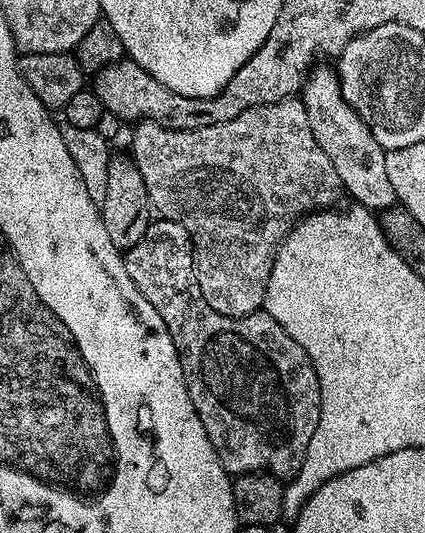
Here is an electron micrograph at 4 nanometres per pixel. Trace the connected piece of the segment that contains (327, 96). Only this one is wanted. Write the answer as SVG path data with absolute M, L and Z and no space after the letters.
M317 65L315 69L305 78L302 87L302 101L306 108L306 116L310 120L310 128L314 132L314 140L330 156L330 164L334 164L334 170L340 170L340 160L338 156L383 156L386 153L374 140L370 128L354 112L354 108L342 96L340 87L340 75L335 69L328 66Z

